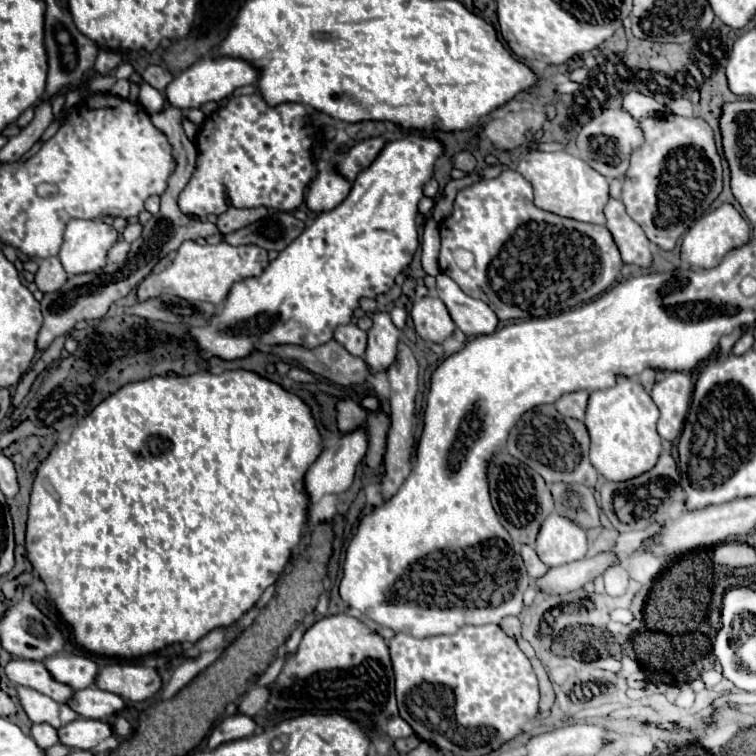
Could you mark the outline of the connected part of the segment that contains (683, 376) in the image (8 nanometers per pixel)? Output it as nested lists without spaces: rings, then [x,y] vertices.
[[[669,371],[651,389],[651,397],[659,409],[657,433],[665,441],[675,441],[683,429],[683,421],[693,395],[693,381],[687,373]]]

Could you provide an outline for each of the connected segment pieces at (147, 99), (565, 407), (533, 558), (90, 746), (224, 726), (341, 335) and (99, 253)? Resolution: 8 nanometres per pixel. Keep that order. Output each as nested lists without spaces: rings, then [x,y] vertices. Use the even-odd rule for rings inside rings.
[[[133,73],[133,75],[129,77],[129,83],[137,83],[137,85],[139,85],[139,103],[145,107],[145,111],[147,111],[149,115],[161,113],[161,111],[165,109],[165,99],[163,99],[163,95],[161,95],[155,87],[147,85],[147,83],[141,79],[139,73]]]
[[[575,391],[575,393],[567,393],[561,399],[557,399],[555,407],[559,409],[559,413],[563,413],[563,417],[575,417],[577,421],[583,421],[587,399],[589,399],[587,391]]]
[[[523,545],[523,547],[521,547],[521,557],[523,557],[525,567],[527,567],[527,571],[529,571],[529,575],[531,575],[533,579],[537,579],[537,577],[541,577],[543,573],[547,573],[549,567],[547,567],[545,563],[541,563],[541,559],[537,557],[537,553],[535,553],[533,547]]]
[[[75,719],[65,727],[57,729],[61,745],[83,751],[95,751],[101,741],[111,737],[111,733],[113,731],[107,721],[95,721],[95,719]]]
[[[231,715],[231,717],[225,717],[209,735],[207,739],[207,747],[209,749],[215,749],[219,747],[221,743],[227,743],[227,741],[237,741],[237,739],[245,739],[249,737],[253,731],[255,731],[255,721],[251,717],[245,717],[245,715]]]
[[[347,323],[347,325],[339,325],[335,327],[333,339],[339,341],[351,355],[365,355],[365,347],[367,347],[367,333],[361,331],[355,323]]]
[[[71,219],[65,229],[59,261],[69,275],[89,273],[107,265],[107,251],[119,233],[105,221]]]

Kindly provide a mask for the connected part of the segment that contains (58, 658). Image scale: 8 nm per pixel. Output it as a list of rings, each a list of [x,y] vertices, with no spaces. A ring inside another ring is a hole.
[[[57,653],[55,657],[47,657],[47,661],[43,661],[47,671],[51,673],[51,677],[55,677],[55,681],[71,685],[71,689],[85,689],[91,687],[95,683],[97,671],[99,667],[83,657],[83,655],[63,655]]]

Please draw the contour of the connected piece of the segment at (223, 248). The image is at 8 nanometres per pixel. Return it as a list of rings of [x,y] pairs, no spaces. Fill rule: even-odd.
[[[185,241],[167,269],[163,269],[161,273],[151,273],[139,283],[137,301],[147,301],[161,297],[161,293],[171,293],[187,301],[207,301],[221,305],[225,303],[227,293],[235,281],[257,277],[265,271],[267,265],[269,265],[267,251],[259,249],[257,245],[233,247],[229,243],[199,245],[197,241]]]

